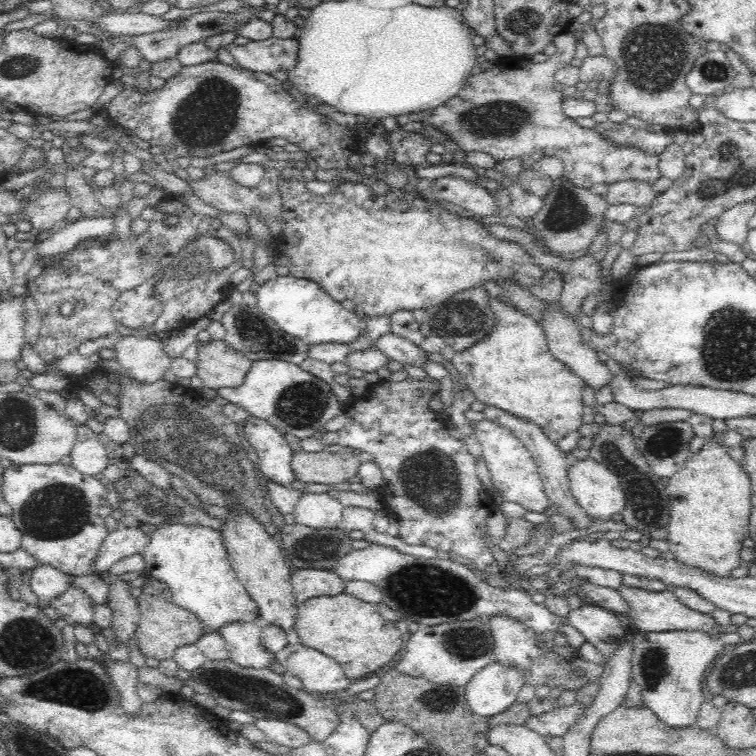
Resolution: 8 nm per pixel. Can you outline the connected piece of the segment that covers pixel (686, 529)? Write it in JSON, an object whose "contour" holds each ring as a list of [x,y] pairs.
{"contour":[[[713,420],[713,434],[706,439],[706,444],[696,454],[691,454],[686,464],[666,485],[669,494],[669,523],[667,524],[669,552],[674,555],[674,561],[686,568],[694,568],[708,572],[720,579],[732,579],[731,573],[741,565],[743,542],[749,538],[749,516],[751,512],[751,480],[741,467],[729,455],[728,449],[720,446],[713,436],[718,436],[726,430],[726,421]]]}

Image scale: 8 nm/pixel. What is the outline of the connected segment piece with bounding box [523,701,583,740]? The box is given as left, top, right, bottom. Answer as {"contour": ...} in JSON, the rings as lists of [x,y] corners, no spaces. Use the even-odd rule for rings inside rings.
{"contour":[[[576,701],[569,707],[557,708],[537,717],[531,716],[523,725],[546,740],[553,737],[562,738],[582,713],[582,704]]]}

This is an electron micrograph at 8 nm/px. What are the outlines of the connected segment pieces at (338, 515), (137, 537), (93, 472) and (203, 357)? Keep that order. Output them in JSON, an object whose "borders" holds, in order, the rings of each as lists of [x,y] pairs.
{"borders":[[[[303,493],[293,508],[295,524],[313,529],[335,529],[341,526],[343,504],[328,493]]],[[[121,526],[108,536],[104,546],[100,548],[100,556],[96,558],[96,571],[100,575],[123,558],[144,554],[148,544],[150,534],[144,533],[140,527]]],[[[86,425],[78,427],[78,440],[69,454],[71,465],[84,476],[101,477],[109,465],[105,440]]],[[[197,340],[197,375],[208,388],[237,387],[244,382],[253,361],[225,340]]]]}

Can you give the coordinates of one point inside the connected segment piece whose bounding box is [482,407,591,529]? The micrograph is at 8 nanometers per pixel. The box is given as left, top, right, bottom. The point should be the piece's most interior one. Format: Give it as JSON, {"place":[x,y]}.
{"place":[552,464]}

